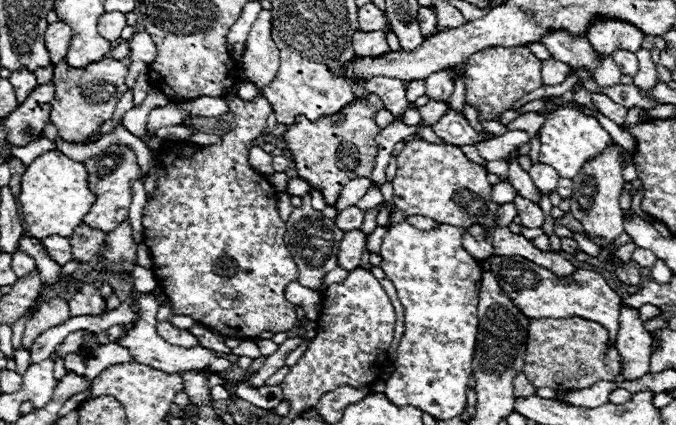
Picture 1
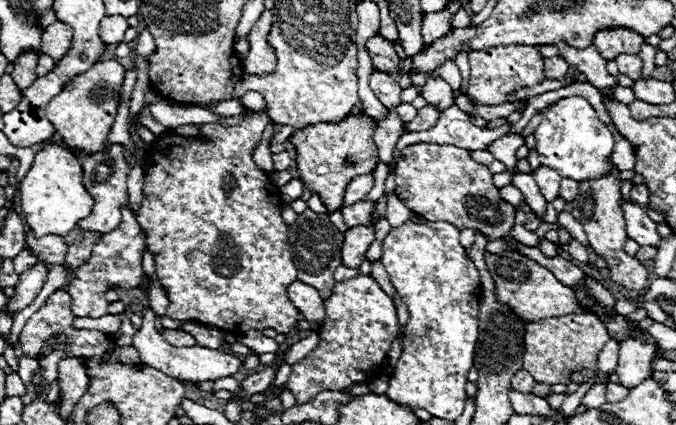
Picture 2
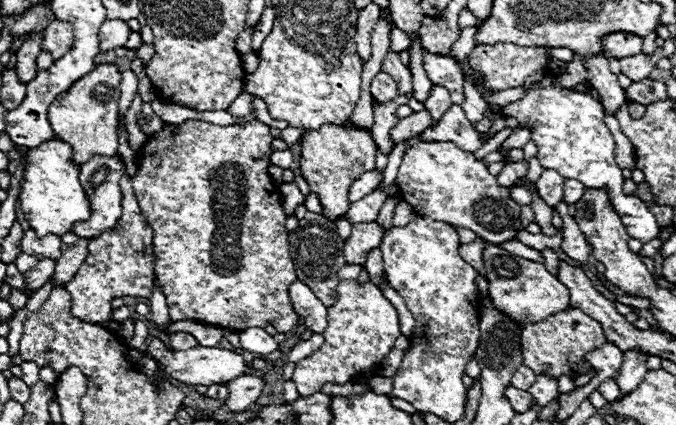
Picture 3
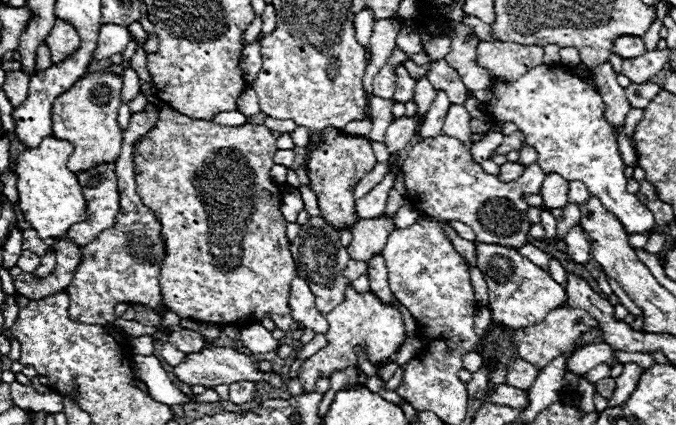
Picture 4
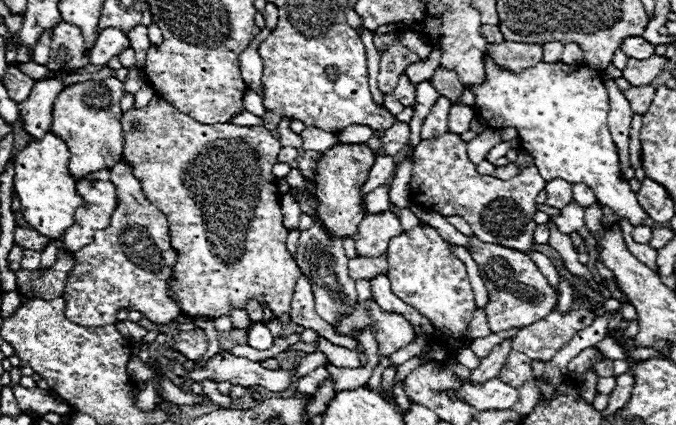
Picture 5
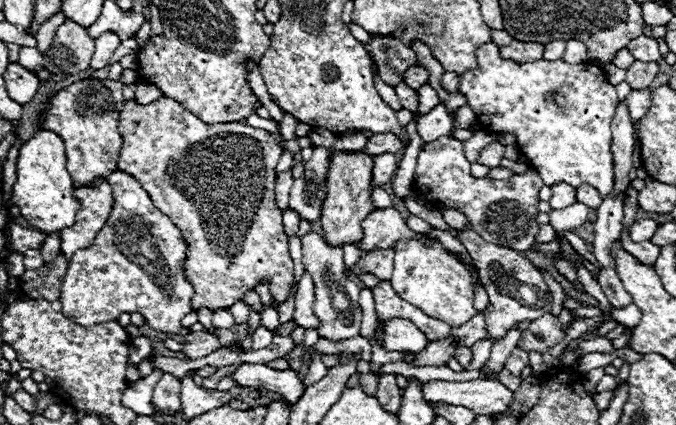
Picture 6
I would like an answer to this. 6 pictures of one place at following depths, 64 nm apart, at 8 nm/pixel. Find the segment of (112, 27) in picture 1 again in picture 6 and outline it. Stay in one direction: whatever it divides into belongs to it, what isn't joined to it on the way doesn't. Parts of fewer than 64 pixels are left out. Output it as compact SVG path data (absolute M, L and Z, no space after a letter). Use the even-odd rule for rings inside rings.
M106 32L102 36L98 36L94 40L94 54L92 54L92 62L90 66L94 70L100 70L104 66L108 66L112 62L112 56L114 56L114 50L122 44L122 40L118 38L118 34L112 34L112 32Z

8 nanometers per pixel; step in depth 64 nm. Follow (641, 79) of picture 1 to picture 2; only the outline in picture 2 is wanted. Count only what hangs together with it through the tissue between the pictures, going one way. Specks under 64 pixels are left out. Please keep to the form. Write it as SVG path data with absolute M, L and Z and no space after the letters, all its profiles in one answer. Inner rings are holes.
M644 44L642 50L638 52L638 56L642 58L642 66L644 66L644 70L642 70L642 78L644 78L644 80L650 80L654 68L656 68L656 64L654 64L654 54L656 54L656 48L652 48L652 46L648 46L648 44Z

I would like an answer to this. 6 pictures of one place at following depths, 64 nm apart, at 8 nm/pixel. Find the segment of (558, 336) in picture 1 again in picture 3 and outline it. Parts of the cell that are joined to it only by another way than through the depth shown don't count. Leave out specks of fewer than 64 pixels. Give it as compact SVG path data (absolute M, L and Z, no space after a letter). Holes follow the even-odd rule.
M572 308L566 312L558 312L554 316L548 316L542 322L536 324L524 324L520 334L520 346L522 346L522 358L524 364L534 370L534 374L546 374L552 378L560 378L564 374L576 378L580 374L590 372L590 364L584 362L584 356L596 348L606 344L604 330L600 322L584 314L580 308Z

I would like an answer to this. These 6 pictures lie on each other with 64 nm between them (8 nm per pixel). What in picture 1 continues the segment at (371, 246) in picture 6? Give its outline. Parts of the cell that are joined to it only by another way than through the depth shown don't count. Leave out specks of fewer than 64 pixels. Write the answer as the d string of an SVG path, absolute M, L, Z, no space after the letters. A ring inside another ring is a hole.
M360 230L346 232L338 246L338 266L348 272L358 268L364 246L366 246L366 236Z

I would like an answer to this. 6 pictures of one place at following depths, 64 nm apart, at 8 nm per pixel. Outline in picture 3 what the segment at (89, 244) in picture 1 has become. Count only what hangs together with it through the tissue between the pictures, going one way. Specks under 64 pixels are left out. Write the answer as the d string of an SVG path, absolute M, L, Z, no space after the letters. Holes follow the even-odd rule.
M74 232L62 236L62 248L64 250L62 250L62 256L56 260L56 272L54 272L56 284L66 284L74 278L76 270L80 268L80 264L86 258L88 242L90 240L78 238Z

